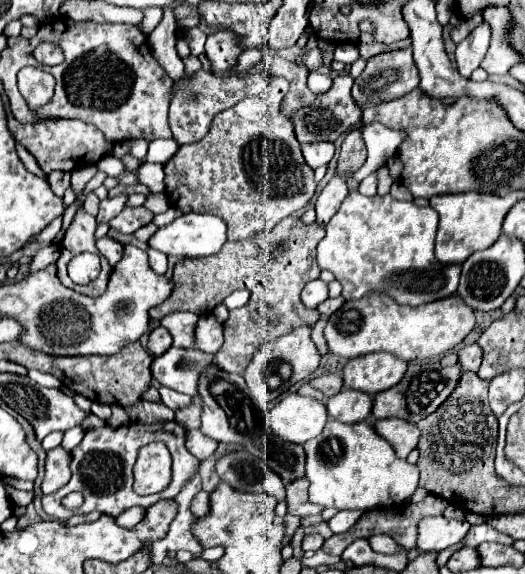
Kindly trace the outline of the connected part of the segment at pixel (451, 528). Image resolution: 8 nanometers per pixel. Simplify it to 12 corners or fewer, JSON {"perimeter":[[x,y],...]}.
{"perimeter":[[444,516],[424,518],[418,548],[440,552],[458,544],[470,524]]}

